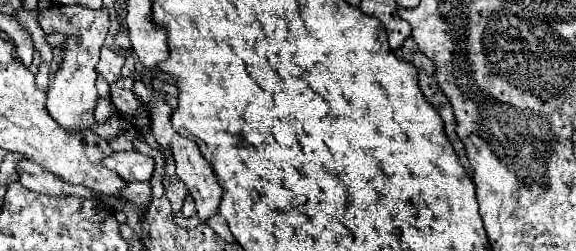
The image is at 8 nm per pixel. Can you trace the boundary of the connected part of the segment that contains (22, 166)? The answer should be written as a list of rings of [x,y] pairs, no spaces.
[[[27,159],[19,161],[17,173],[19,173],[19,183],[37,193],[95,197],[95,193],[87,191],[87,187],[71,187],[69,183],[63,183],[63,179],[55,179],[55,175],[51,175],[49,171],[43,171],[43,167],[39,167]]]

